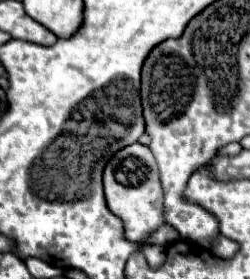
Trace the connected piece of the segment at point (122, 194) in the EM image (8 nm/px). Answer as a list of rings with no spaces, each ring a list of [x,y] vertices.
[[[124,146],[108,160],[104,168],[104,198],[110,212],[122,218],[130,242],[144,240],[156,230],[156,202],[162,202],[162,186],[158,182],[158,166],[146,146]]]

